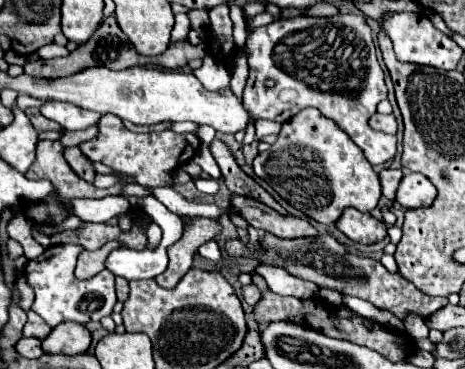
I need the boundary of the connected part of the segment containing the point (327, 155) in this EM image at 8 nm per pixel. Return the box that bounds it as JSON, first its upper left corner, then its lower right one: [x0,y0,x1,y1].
[253,108,381,224]

